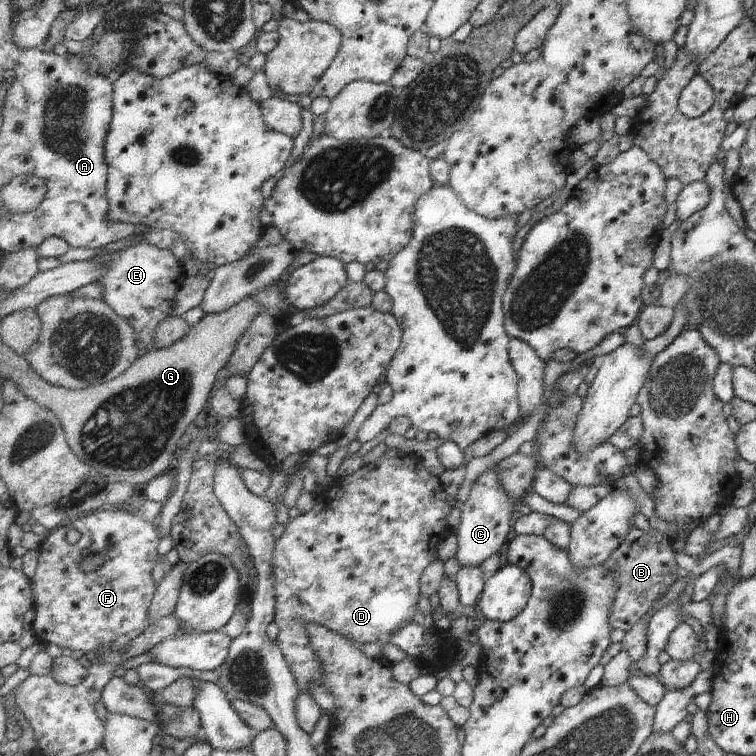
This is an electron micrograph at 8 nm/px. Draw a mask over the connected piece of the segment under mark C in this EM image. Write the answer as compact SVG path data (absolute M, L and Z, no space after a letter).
M495 464L475 480L469 498L461 508L460 524L456 530L458 548L455 554L461 568L481 566L487 558L497 554L505 546L509 530L513 527L517 516L517 506L513 504L497 476L497 465Z

